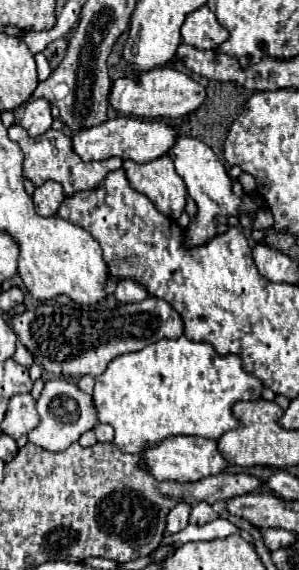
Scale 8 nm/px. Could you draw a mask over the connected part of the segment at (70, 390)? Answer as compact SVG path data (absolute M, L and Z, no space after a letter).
M53 378L45 382L45 388L37 400L37 412L41 416L41 422L35 430L27 434L29 442L49 450L49 452L61 452L73 442L79 440L81 434L89 432L97 424L97 410L93 404L91 394L85 394L83 390L77 388L75 382L67 378Z

